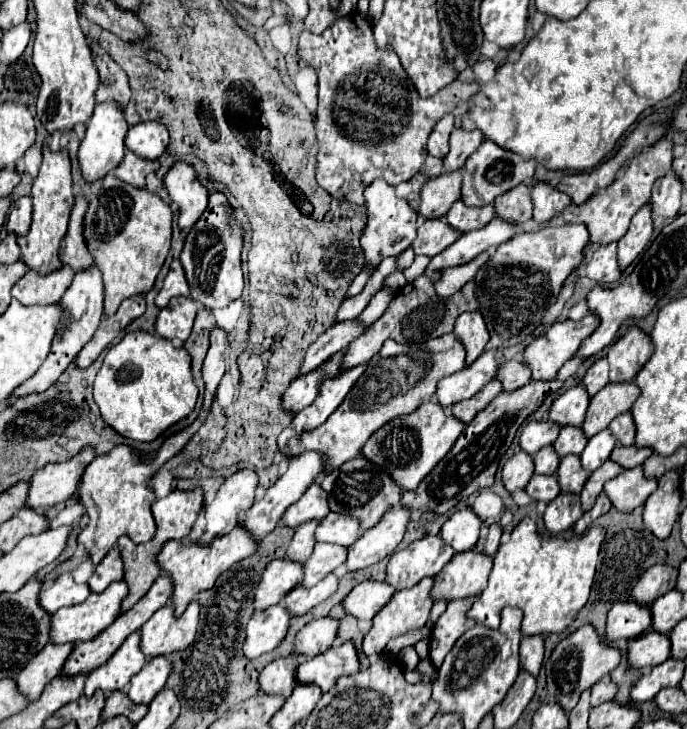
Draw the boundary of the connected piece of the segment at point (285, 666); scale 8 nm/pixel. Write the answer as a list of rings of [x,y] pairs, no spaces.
[[[297,653],[271,661],[259,675],[261,691],[269,695],[289,697],[295,687],[295,669],[301,665],[301,661],[303,657]]]

